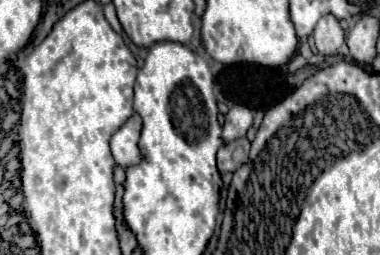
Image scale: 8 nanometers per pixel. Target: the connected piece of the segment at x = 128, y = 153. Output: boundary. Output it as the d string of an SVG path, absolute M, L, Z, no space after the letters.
M134 113L110 139L112 157L122 169L128 169L128 165L136 165L136 161L140 161L140 131L142 121L140 115Z

